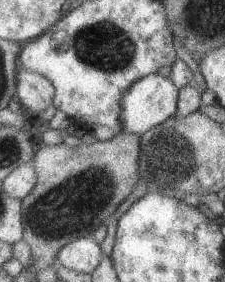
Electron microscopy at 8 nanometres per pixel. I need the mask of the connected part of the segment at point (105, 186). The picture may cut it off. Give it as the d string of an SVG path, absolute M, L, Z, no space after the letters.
M120 132L106 142L97 141L72 148L63 143L42 145L36 150L32 165L37 180L32 190L21 199L22 241L30 248L32 260L44 266L52 266L60 248L81 237L88 237L109 220L139 179L139 151L139 135L130 132Z

